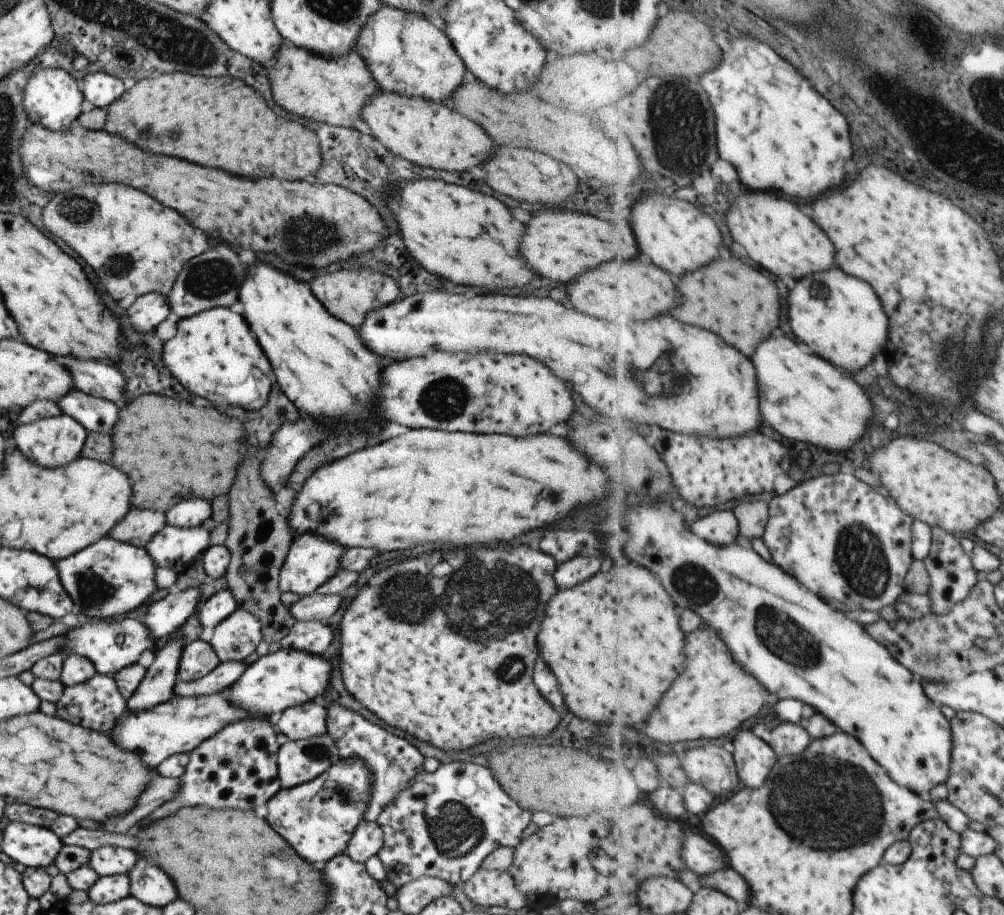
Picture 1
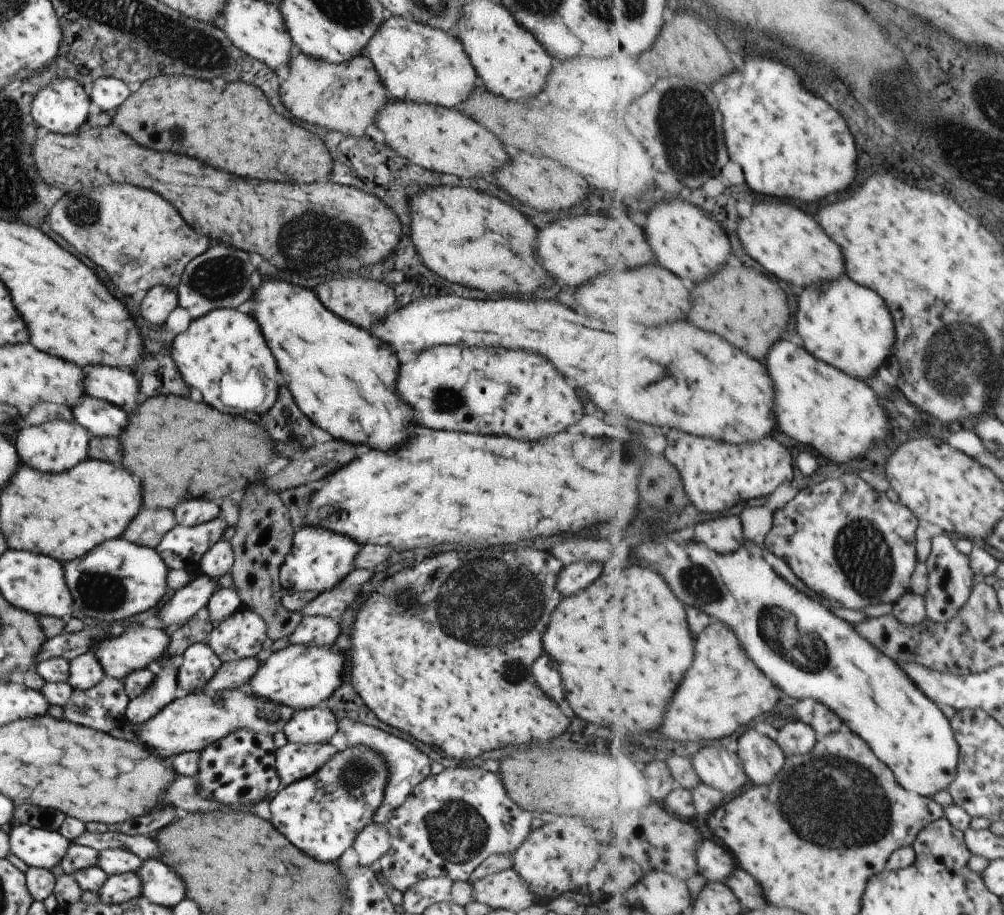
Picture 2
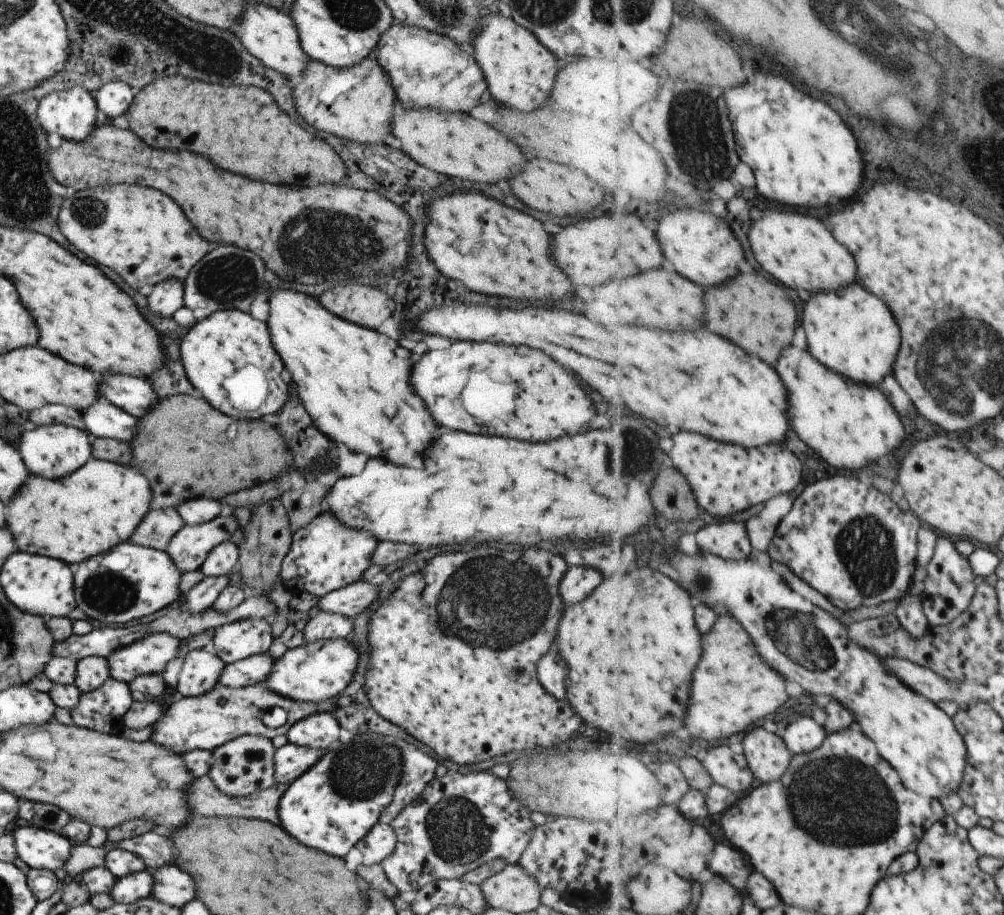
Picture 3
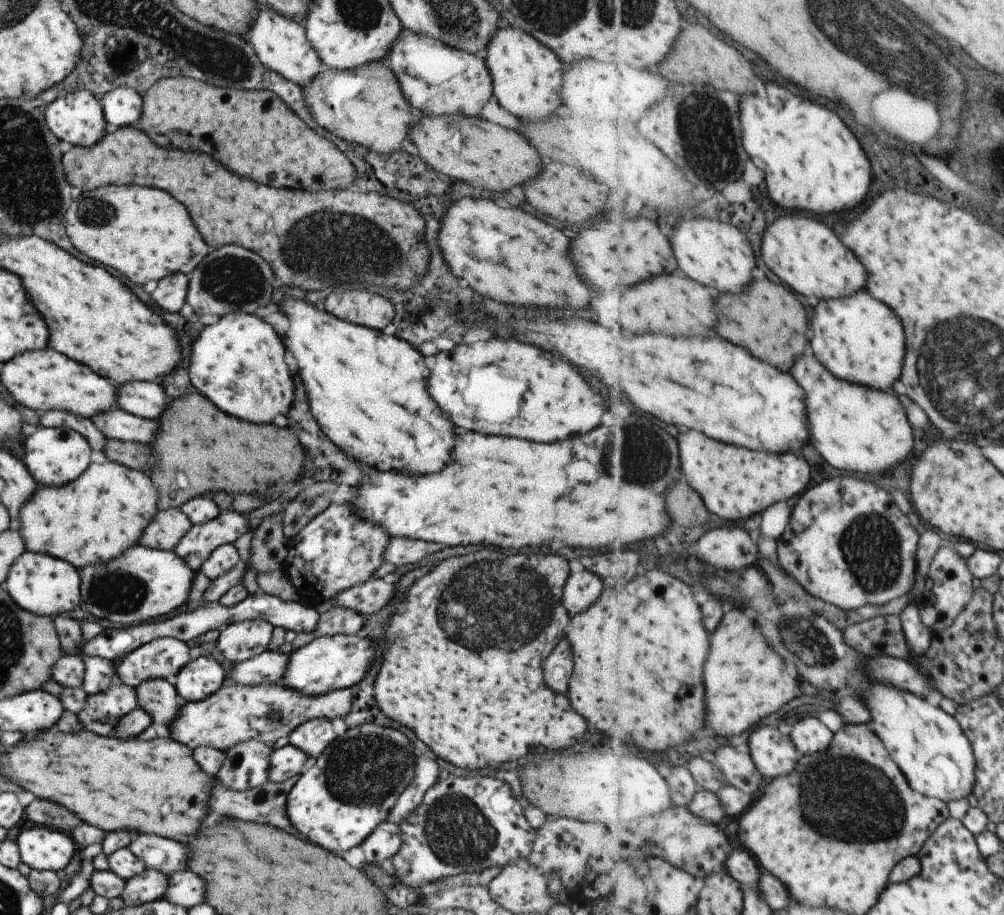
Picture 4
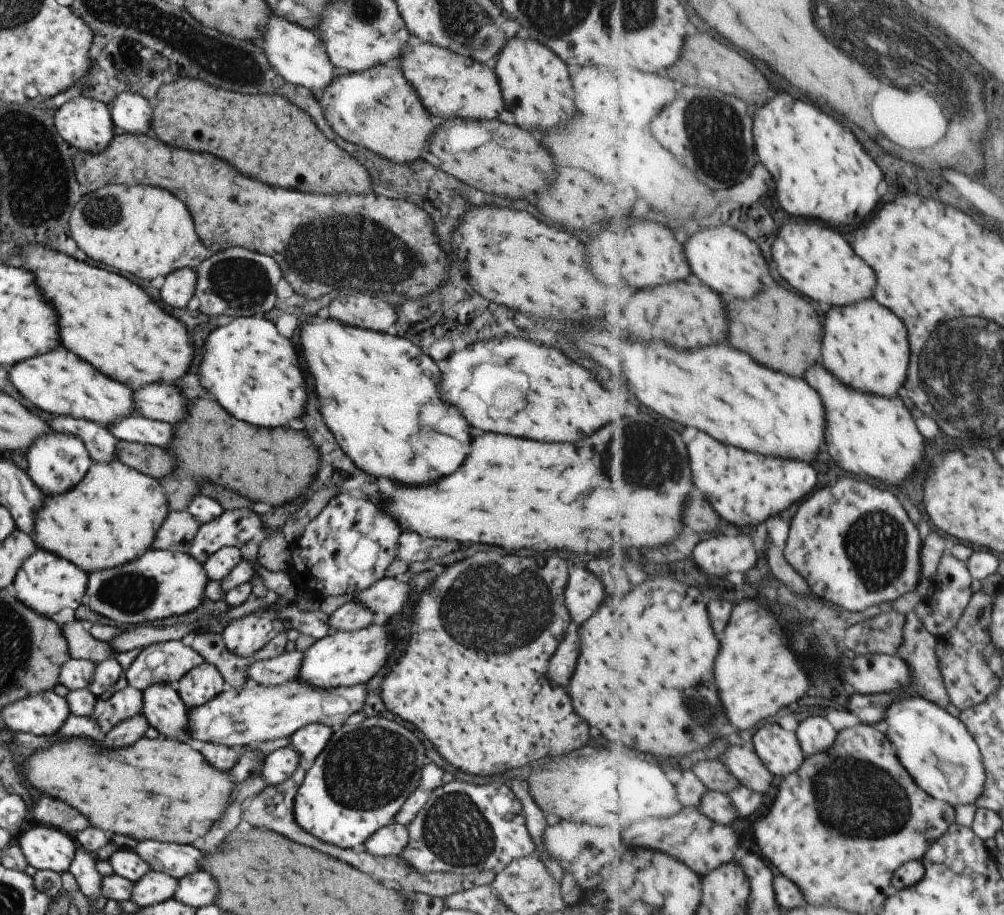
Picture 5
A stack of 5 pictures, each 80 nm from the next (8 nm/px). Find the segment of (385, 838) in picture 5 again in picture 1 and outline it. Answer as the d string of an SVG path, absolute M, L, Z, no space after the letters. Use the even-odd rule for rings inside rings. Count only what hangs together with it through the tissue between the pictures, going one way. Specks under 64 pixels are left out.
M359 820L357 826L353 828L351 838L347 840L346 856L353 862L364 864L368 858L376 856L377 852L381 850L381 846L383 846L381 836L381 830L375 822Z

